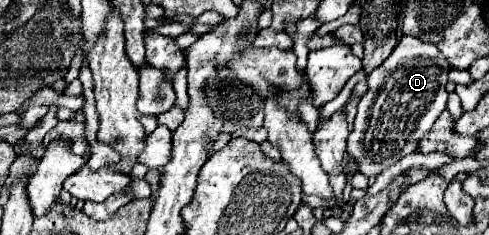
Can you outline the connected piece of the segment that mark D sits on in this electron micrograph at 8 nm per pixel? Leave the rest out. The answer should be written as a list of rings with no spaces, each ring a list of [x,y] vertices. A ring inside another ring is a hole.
[[[405,34],[399,40],[399,44],[395,46],[395,50],[389,54],[389,58],[367,76],[369,90],[357,106],[357,116],[355,116],[355,122],[353,122],[353,130],[347,138],[347,154],[357,162],[357,170],[365,178],[375,178],[385,168],[397,164],[403,156],[417,152],[419,140],[431,132],[435,118],[445,110],[445,104],[447,104],[447,90],[445,90],[447,74],[449,74],[449,62],[439,52],[439,48],[435,48],[431,42],[423,42],[417,36]]]

